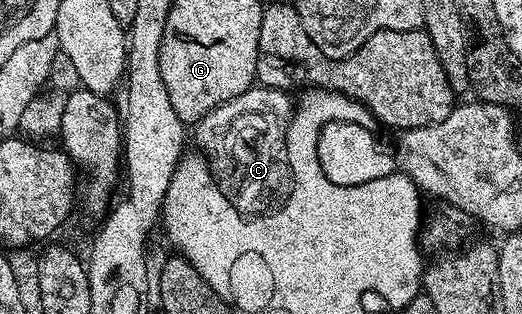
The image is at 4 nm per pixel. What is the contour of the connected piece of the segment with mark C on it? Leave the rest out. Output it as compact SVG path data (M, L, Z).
M255 85L243 95L238 95L236 99L214 108L193 126L193 144L195 141L202 148L199 149L201 156L206 158L214 182L243 216L259 216L269 212L289 192L292 182L290 164L286 157L286 129L294 110L294 101L290 97L291 94L285 90Z

